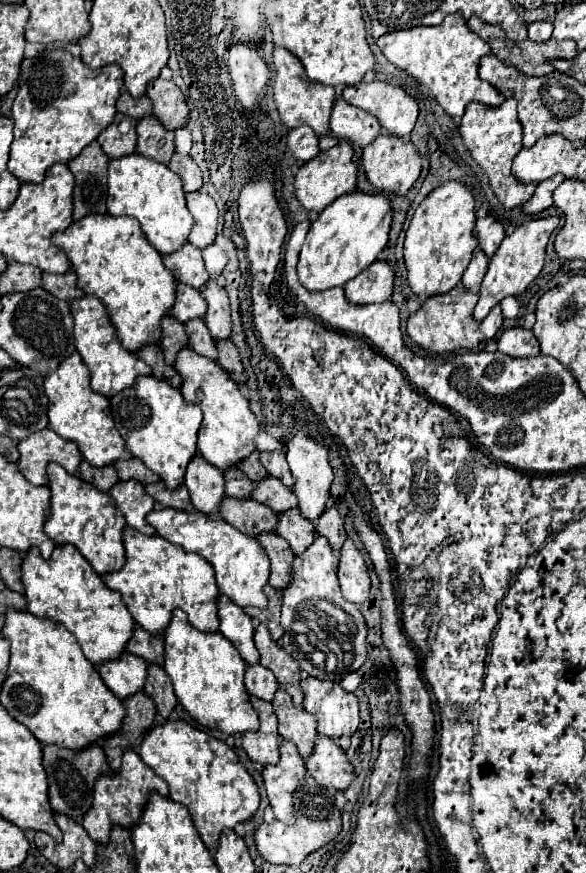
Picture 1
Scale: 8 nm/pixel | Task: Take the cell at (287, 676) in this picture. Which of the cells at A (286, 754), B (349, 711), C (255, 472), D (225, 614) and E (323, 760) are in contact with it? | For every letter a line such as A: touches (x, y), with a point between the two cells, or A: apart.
A: apart
B: touches (302, 691)
C: apart
D: touches (255, 645)
E: apart

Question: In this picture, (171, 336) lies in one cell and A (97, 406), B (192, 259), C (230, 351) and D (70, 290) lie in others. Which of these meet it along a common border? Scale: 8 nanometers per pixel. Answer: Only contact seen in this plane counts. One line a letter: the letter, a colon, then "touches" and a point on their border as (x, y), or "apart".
A: apart
B: apart
C: apart
D: apart

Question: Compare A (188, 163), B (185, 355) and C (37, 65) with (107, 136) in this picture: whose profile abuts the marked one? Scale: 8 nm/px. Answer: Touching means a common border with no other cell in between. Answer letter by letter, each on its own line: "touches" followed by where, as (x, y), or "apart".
A: apart
B: apart
C: touches (107, 125)

